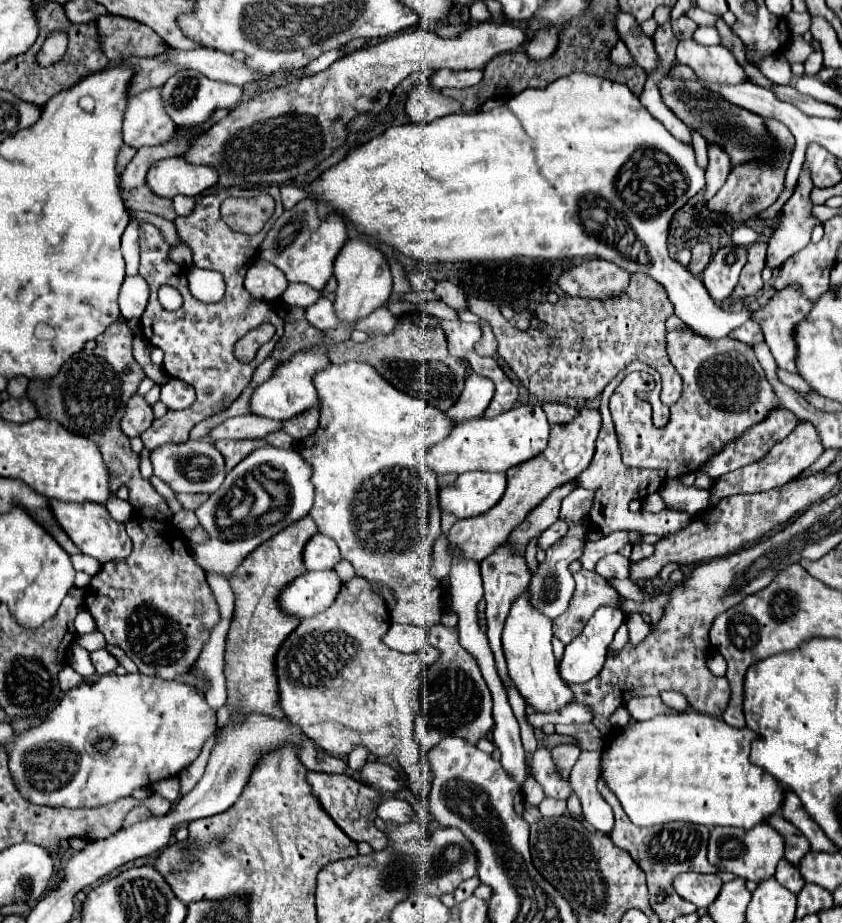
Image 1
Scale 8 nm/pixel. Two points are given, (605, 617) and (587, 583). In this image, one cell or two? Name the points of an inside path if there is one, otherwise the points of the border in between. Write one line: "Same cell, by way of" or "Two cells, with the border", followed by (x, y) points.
Two cells, with the border (566, 645), (570, 644), (578, 634), (582, 633), (588, 620), (602, 606), (620, 605)

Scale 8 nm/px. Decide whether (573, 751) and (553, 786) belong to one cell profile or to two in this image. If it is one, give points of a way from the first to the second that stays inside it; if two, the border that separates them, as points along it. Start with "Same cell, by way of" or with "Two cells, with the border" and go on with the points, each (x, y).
Two cells, with the border (551, 751), (552, 760), (554, 761), (554, 764), (557, 766), (557, 769), (559, 769), (559, 773), (564, 777), (564, 780), (569, 780)

